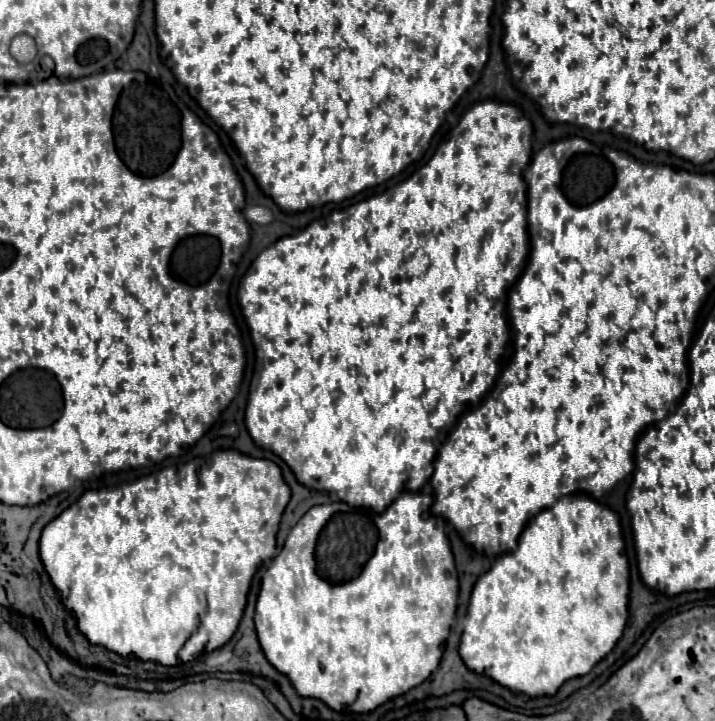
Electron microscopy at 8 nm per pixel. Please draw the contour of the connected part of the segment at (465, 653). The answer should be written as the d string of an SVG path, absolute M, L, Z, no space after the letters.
M582 494L564 496L562 500L558 500L558 504L554 504L554 508L542 510L532 520L532 524L528 524L526 530L522 532L518 548L512 554L502 554L494 562L494 566L476 582L468 604L468 620L460 640L460 656L470 670L494 678L498 684L510 688L512 692L524 692L528 696L552 696L566 680L588 674L594 668L594 664L600 662L616 646L628 620L628 592L630 592L630 570L628 570L628 560L624 556L624 540L622 540L618 514L598 504L592 496L582 496Z

